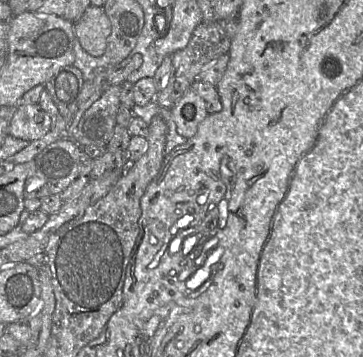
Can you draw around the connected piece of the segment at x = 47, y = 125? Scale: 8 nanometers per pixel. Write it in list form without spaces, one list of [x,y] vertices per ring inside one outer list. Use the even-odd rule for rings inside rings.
[[[18,104],[9,135],[28,142],[38,140],[52,129],[52,120],[38,104]]]

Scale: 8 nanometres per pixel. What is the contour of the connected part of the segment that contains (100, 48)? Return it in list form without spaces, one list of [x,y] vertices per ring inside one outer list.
[[[90,5],[73,23],[76,39],[81,47],[93,57],[101,57],[111,34],[111,24],[102,7]]]

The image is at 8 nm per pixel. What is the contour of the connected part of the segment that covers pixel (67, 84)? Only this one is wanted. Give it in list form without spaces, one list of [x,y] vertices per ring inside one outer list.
[[[65,66],[44,84],[44,88],[56,105],[59,115],[72,120],[78,110],[78,98],[83,85],[81,71],[74,66]]]

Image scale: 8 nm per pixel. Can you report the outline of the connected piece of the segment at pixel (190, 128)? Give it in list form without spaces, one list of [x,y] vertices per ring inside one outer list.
[[[190,88],[170,109],[176,131],[186,139],[192,138],[198,125],[207,117],[206,101]]]

